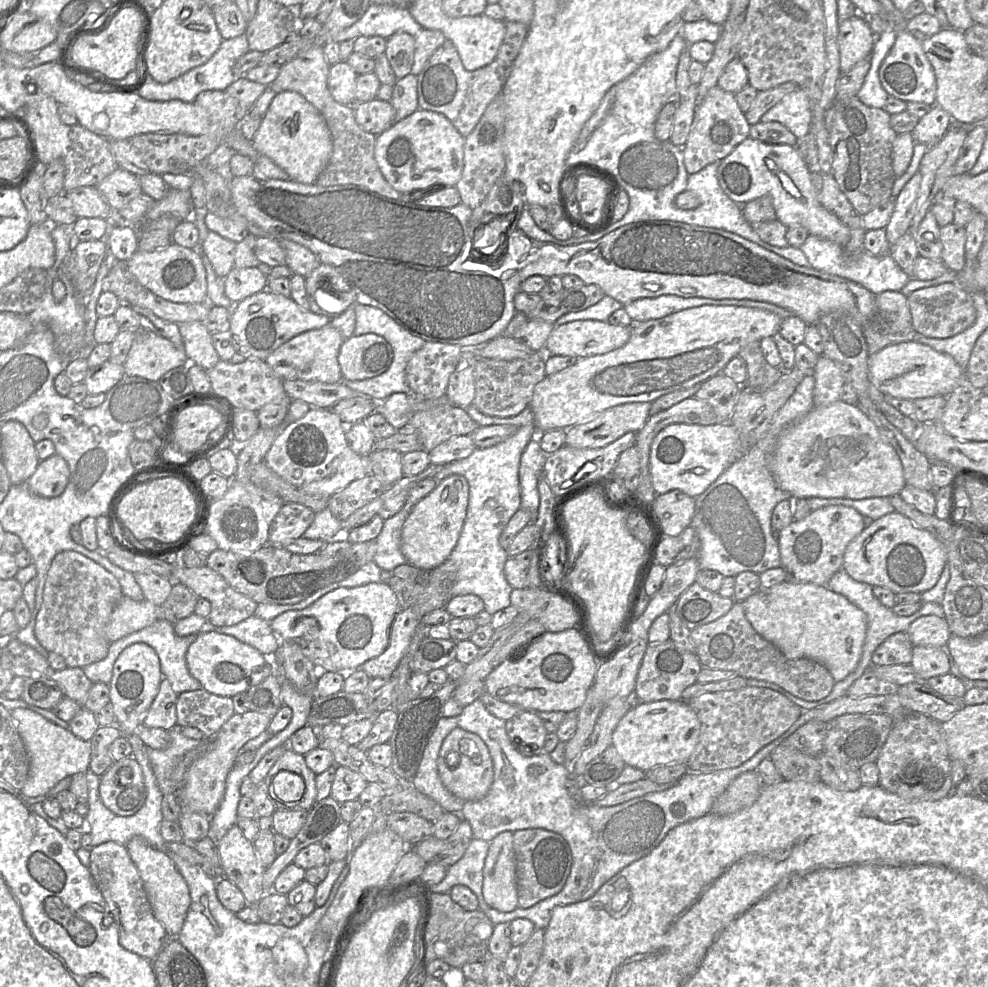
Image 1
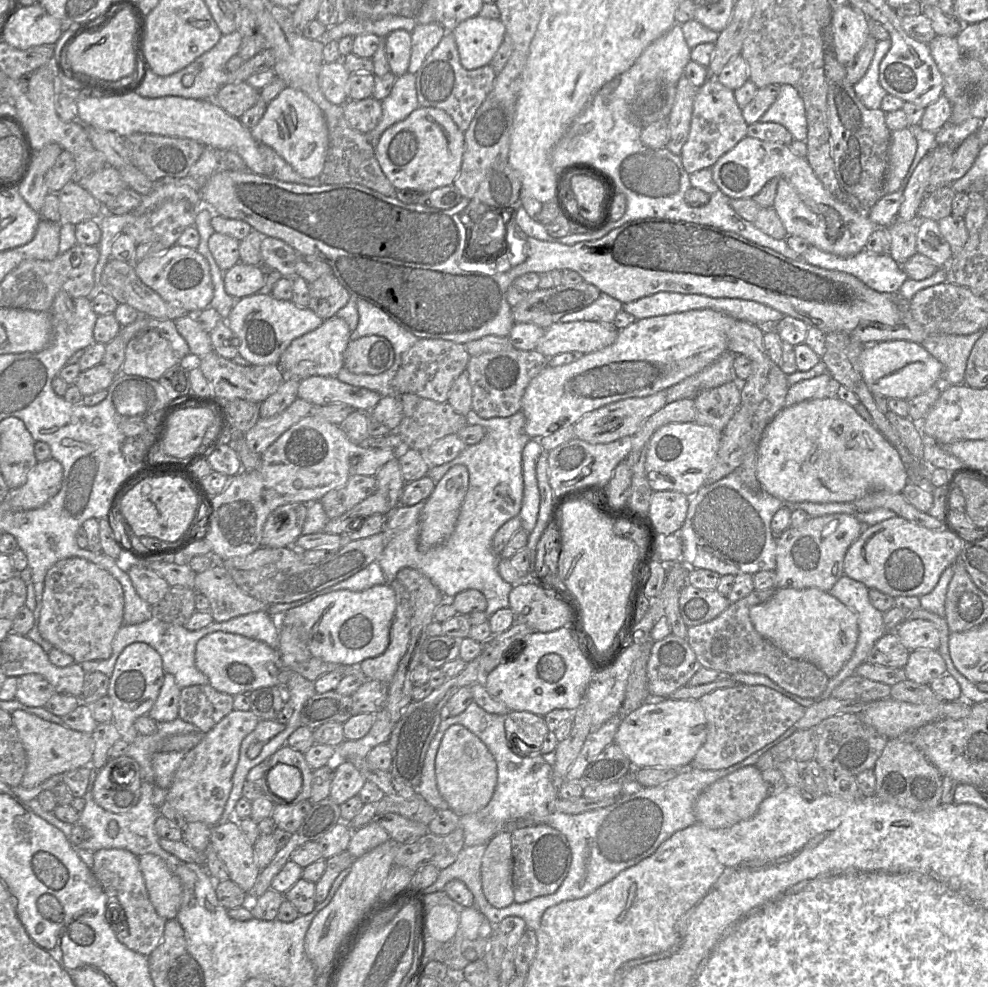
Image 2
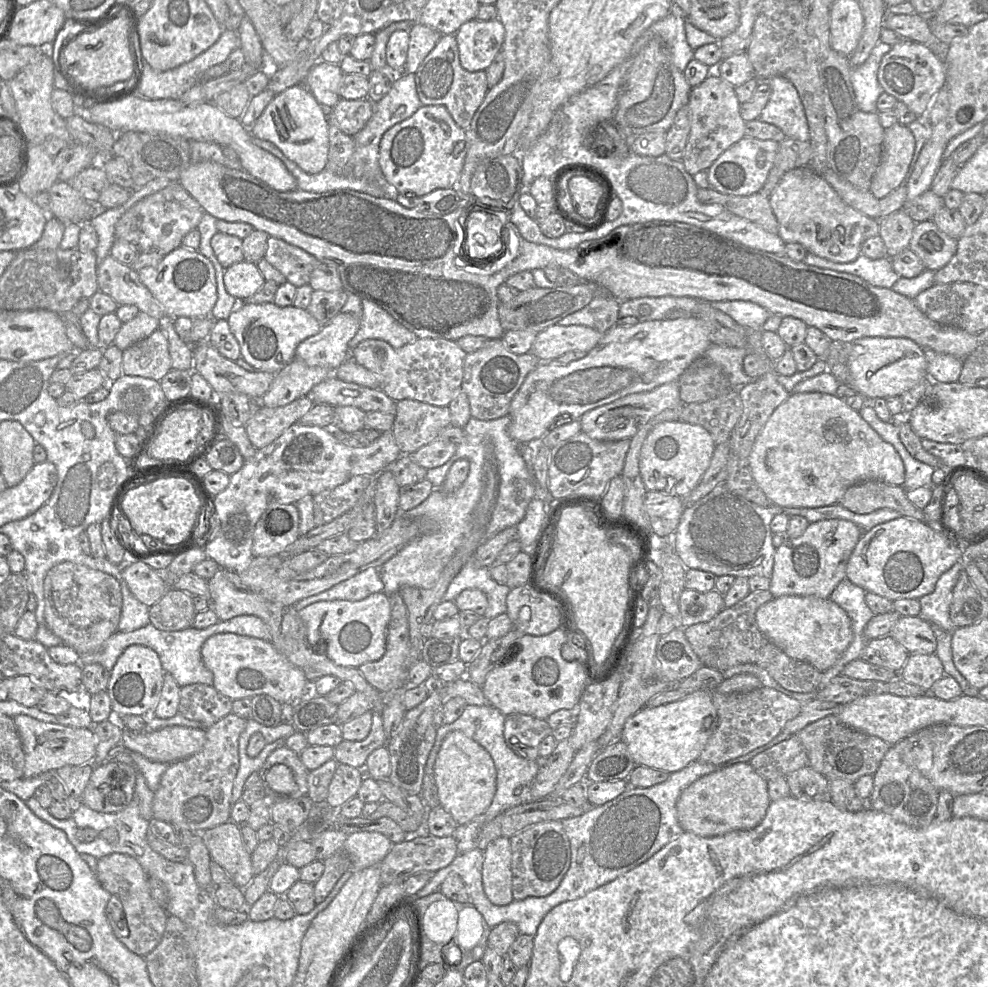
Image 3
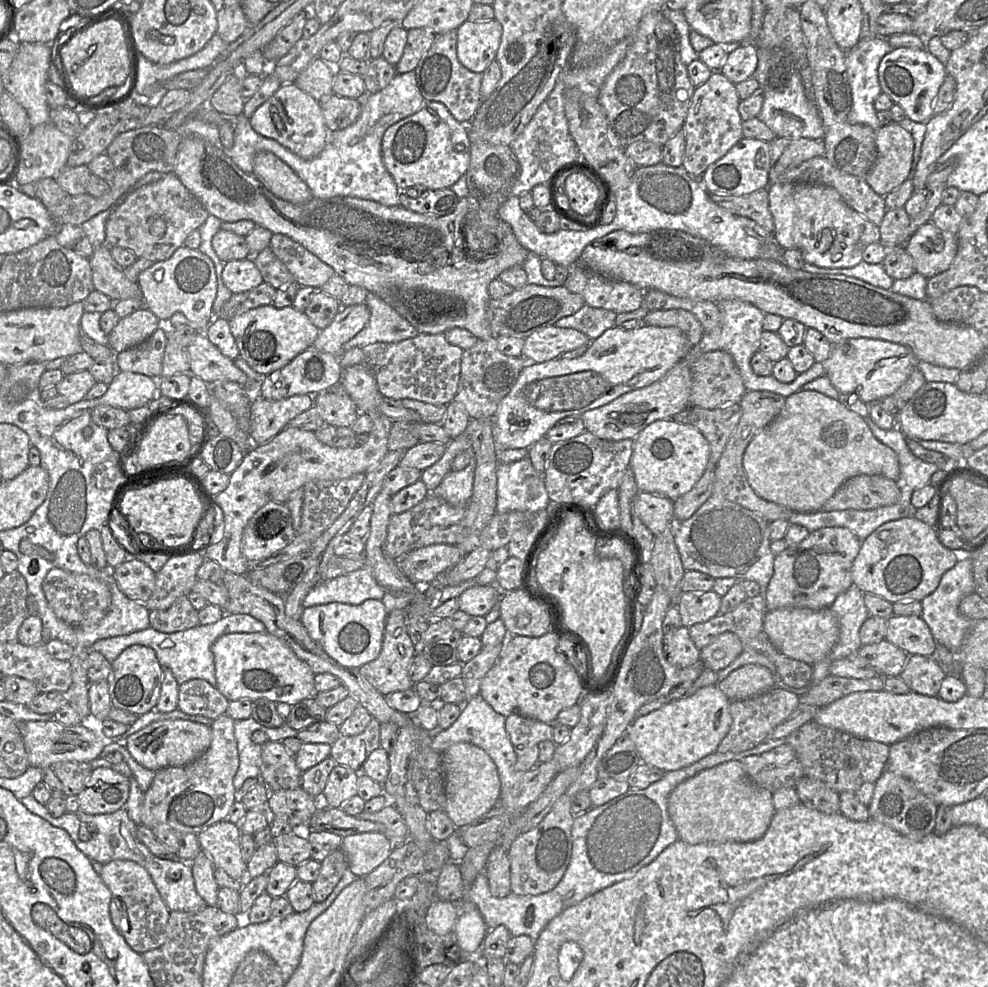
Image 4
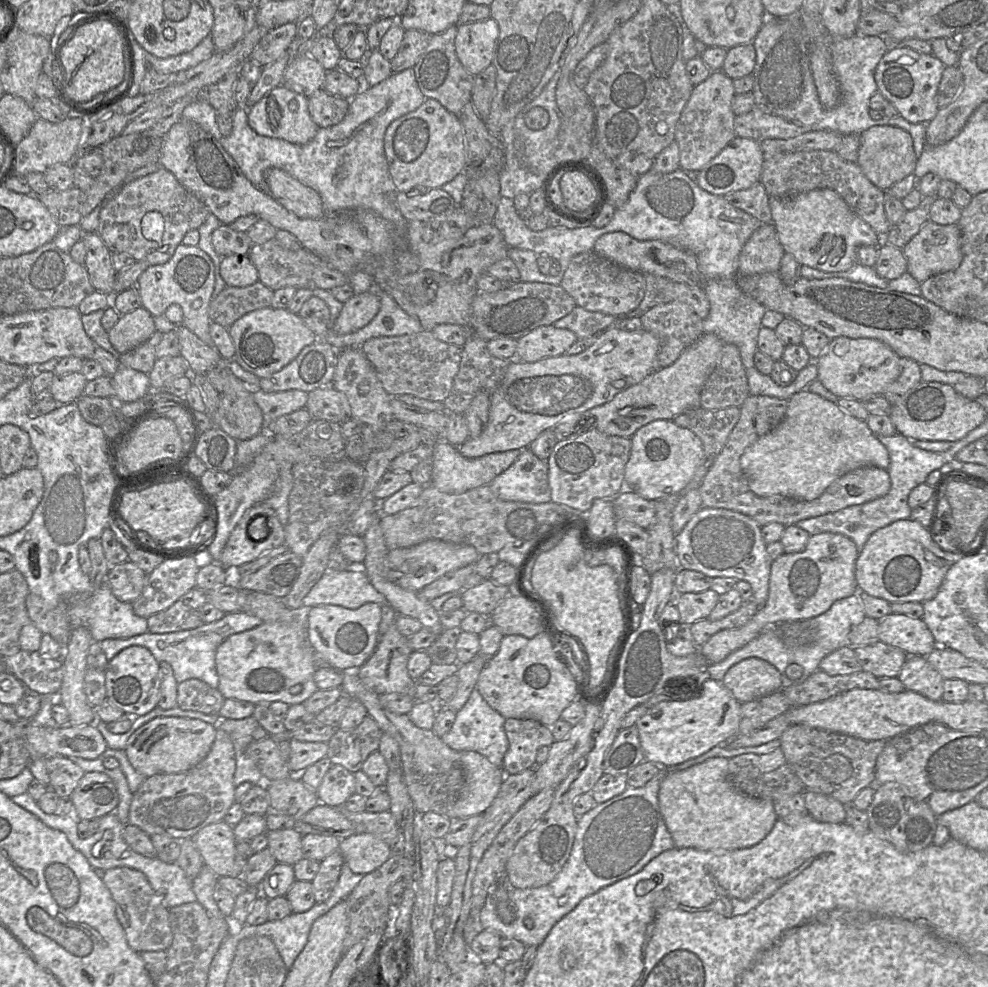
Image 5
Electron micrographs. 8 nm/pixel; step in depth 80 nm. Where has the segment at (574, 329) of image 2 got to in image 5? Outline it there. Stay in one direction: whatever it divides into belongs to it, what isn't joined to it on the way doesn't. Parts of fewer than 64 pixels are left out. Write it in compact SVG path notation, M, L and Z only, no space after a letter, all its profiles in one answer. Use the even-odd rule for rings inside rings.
M553 325L540 326L517 339L515 357L519 361L533 363L560 356L579 339L568 329Z

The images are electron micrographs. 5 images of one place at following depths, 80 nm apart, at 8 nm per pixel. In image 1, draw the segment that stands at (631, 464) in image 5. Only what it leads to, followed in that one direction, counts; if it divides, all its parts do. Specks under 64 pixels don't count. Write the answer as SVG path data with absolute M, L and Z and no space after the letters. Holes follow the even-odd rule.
M730 422L714 425L673 423L654 438L650 449L650 474L656 495L681 490L696 498L742 457L739 432Z

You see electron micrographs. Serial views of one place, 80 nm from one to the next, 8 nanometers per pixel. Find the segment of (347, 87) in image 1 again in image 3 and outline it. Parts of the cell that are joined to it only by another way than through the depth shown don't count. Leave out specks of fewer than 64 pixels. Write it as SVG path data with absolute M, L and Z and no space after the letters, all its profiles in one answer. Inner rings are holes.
M320 60L309 70L303 86L325 109L332 109L341 99L338 90L344 75L339 64Z

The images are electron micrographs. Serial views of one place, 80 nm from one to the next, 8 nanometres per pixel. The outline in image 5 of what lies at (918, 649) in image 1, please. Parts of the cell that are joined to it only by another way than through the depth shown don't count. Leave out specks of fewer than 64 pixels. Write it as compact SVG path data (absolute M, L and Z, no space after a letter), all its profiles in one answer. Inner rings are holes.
M909 656L898 679L906 690L916 692L932 701L942 700L944 678L922 656Z

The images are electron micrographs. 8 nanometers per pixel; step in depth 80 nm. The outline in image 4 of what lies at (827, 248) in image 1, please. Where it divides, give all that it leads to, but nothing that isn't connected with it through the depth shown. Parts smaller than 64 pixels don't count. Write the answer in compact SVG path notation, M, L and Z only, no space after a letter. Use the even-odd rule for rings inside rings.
M865 261L859 262L850 268L825 268L810 263L804 263L802 270L815 274L840 274L863 280L883 289L890 289L893 279L885 272L882 264L870 264Z

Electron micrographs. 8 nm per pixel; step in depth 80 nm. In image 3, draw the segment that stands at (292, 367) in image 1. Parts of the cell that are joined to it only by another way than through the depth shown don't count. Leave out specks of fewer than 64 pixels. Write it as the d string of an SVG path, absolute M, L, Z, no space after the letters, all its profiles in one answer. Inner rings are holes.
M339 313L319 333L302 341L295 358L309 366L337 369L349 356L349 342L357 333L361 319L352 313Z

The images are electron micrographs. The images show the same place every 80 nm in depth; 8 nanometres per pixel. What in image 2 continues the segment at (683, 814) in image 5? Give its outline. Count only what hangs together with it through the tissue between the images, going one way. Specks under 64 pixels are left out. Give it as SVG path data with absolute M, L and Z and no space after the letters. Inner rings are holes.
M755 765L740 768L720 778L700 794L694 807L697 823L711 829L730 827L753 817L767 796L761 771Z

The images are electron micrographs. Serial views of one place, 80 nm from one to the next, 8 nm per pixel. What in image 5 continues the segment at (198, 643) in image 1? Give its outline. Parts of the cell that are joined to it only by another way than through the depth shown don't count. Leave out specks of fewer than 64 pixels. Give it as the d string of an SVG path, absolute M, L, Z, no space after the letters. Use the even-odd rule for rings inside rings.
M300 614L287 622L263 622L261 625L226 638L216 650L218 690L224 698L259 702L300 704L318 688L314 681L317 651L308 634L308 616Z

